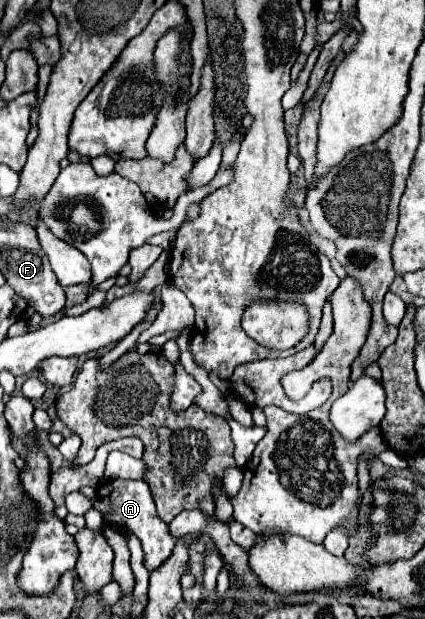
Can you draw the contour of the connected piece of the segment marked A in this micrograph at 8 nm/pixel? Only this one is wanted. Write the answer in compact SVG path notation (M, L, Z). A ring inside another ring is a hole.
M142 480L118 482L118 492L112 492L110 490L110 484L106 482L106 486L98 488L98 494L92 500L92 504L94 504L96 510L100 510L100 514L104 516L104 520L108 524L116 526L118 530L124 530L124 532L134 534L142 542L144 566L150 572L154 572L156 568L160 568L170 558L176 540L168 534L168 524L158 518L156 506L154 506L154 500L152 500L152 494L148 490L148 484L144 484Z

